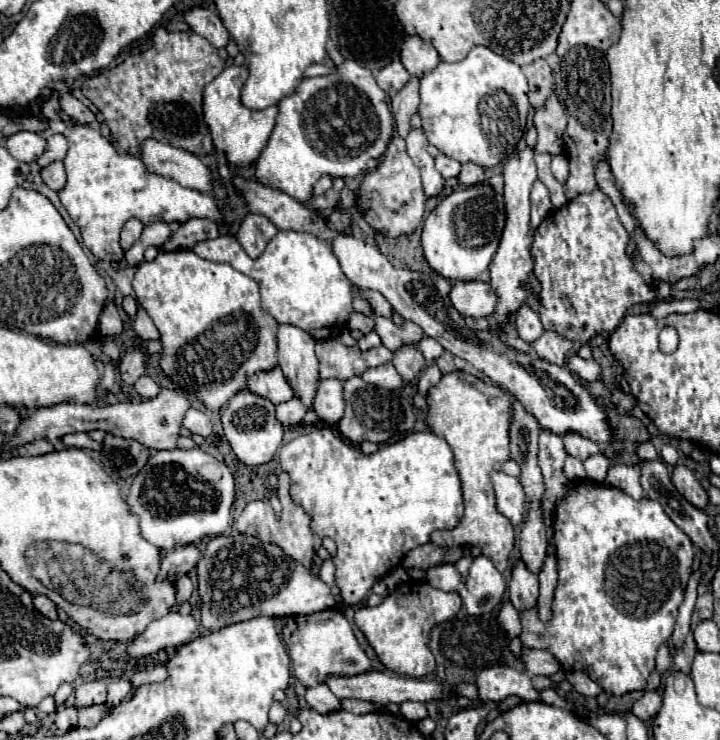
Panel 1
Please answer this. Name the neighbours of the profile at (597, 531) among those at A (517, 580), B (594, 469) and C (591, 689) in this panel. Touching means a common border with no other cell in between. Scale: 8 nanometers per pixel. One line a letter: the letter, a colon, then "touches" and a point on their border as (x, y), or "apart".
A: touches (528, 608)
B: touches (594, 480)
C: touches (588, 676)

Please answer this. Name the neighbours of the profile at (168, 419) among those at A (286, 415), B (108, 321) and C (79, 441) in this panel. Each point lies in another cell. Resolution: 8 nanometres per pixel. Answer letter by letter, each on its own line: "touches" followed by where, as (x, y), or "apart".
A: apart
B: apart
C: touches (74, 432)

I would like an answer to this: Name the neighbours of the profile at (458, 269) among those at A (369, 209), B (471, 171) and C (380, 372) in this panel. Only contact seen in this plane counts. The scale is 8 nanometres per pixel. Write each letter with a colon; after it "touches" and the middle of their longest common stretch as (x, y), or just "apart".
A: touches (423, 219)
B: touches (473, 184)
C: apart

